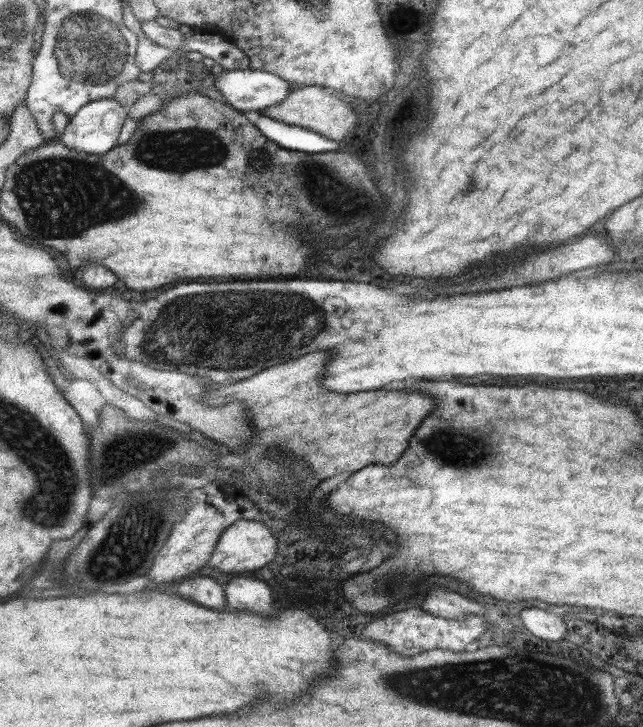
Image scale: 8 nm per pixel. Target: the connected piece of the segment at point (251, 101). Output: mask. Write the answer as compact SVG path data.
M225 70L216 80L222 101L242 113L266 110L280 104L290 94L290 83L279 76L259 70Z

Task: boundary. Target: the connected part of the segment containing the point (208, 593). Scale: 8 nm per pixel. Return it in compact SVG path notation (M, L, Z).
M208 576L184 578L178 582L178 595L194 598L194 602L202 602L202 606L214 606L216 610L224 610L226 606L224 586Z

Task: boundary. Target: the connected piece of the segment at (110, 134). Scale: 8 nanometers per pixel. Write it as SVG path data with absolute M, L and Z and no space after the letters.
M100 98L100 100L88 102L88 105L82 106L82 109L68 120L60 140L64 145L78 152L106 154L117 145L116 140L121 134L121 128L128 117L127 114L127 108L114 98Z

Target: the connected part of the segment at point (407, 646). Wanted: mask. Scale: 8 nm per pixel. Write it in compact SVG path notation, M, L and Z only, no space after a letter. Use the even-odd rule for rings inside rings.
M418 607L404 609L394 612L394 614L388 614L384 618L374 619L366 628L363 628L364 632L362 632L361 638L386 644L388 649L392 649L394 653L411 657L434 649L464 651L468 644L473 643L487 631L486 627L487 624L482 616L470 616L466 620L452 620L432 616L426 610L422 610L422 607Z

